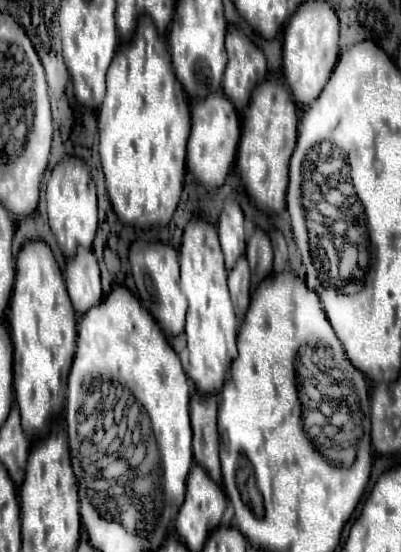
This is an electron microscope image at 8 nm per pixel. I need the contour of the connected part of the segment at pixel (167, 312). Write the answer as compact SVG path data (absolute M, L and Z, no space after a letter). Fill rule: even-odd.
M137 243L129 249L129 263L139 297L147 311L155 317L165 335L181 335L185 325L187 299L179 287L179 253L165 243Z

